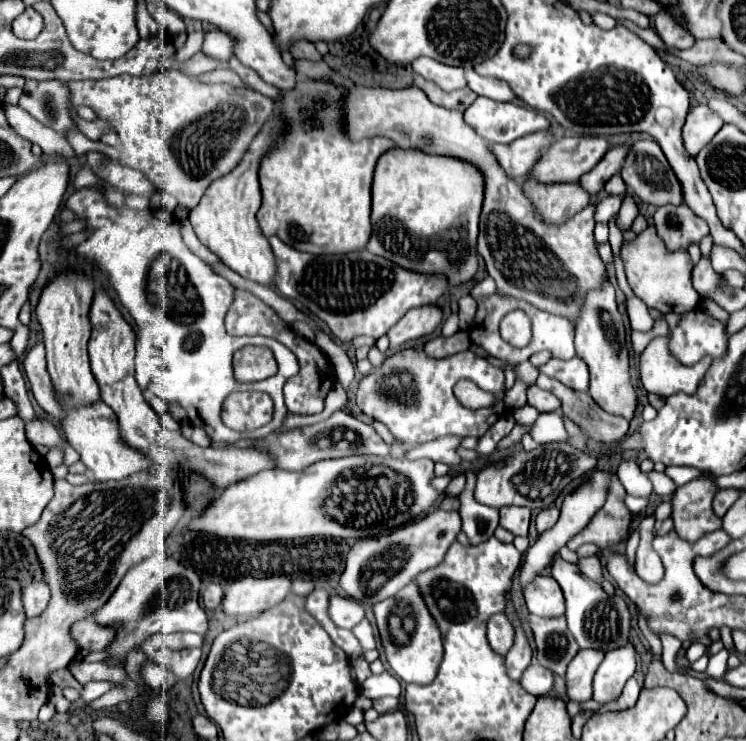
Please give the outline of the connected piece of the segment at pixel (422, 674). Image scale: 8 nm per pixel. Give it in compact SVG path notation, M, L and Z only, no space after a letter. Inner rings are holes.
M408 583L396 597L376 603L374 617L384 647L384 655L392 671L406 683L420 683L420 685L432 683L444 653L442 637L428 609L424 609L424 601L420 601L420 593L416 593L416 585Z

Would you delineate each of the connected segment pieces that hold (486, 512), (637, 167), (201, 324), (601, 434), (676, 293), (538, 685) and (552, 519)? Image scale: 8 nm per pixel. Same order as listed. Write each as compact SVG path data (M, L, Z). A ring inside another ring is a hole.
M466 473L466 485L460 493L460 517L462 517L462 531L466 533L470 545L480 545L488 541L494 535L494 529L498 527L498 509L482 505L474 501L474 485L476 475Z
M636 141L632 145L632 153L628 153L624 167L620 171L626 187L644 203L650 203L654 207L662 205L682 205L684 195L682 195L682 185L676 179L672 167L664 159L662 149L656 145L656 141Z
M78 189L74 195L70 195L68 209L72 209L78 217L84 217L88 221L88 229L92 229L92 237L88 241L84 241L82 245L76 247L76 251L84 257L90 257L94 263L98 263L100 269L104 269L104 273L110 277L110 283L114 287L114 291L120 297L120 303L130 311L132 319L136 324L136 339L151 339L151 365L134 365L135 379L138 386L143 392L144 399L150 405L150 397L164 399L166 403L180 403L190 417L190 423L204 429L208 433L208 437L212 439L214 445L222 447L222 445L230 445L238 439L252 439L252 437L264 437L268 433L272 433L276 427L280 427L284 415L286 415L286 405L284 405L284 393L282 387L286 385L286 381L294 375L298 375L298 359L296 355L286 349L284 345L280 345L274 339L264 339L264 337L232 337L226 333L224 329L224 315L228 311L228 305L232 303L232 293L234 287L220 275L216 275L200 257L196 257L186 243L180 237L180 223L166 211L162 209L148 209L148 211L134 211L134 209L116 209L110 207L104 201L104 195L100 189ZM156 297L170 297L164 301L172 301L170 305L170 317L166 315L164 309L156 307L154 301ZM246 345L264 345L270 347L270 351L276 357L278 363L278 373L264 379L264 381L256 381L256 383L238 383L234 381L232 375L232 355L234 351L246 347ZM234 391L266 391L272 401L274 401L274 417L268 425L256 429L256 431L232 431L222 423L220 411L222 411L222 403L224 399L234 393Z
M540 375L536 385L560 397L562 413L570 417L594 441L602 441L610 445L610 443L620 441L628 433L628 421L624 417L616 417L600 409L588 393L572 391L570 387L564 387L562 383L546 375Z
M652 225L646 231L642 231L632 243L622 245L622 259L624 259L626 277L628 277L632 291L650 309L658 309L664 315L666 313L680 315L680 313L692 311L698 305L700 295L696 293L696 289L692 287L692 281L690 281L692 265L690 265L688 251L668 253L668 249L664 249L664 245L660 245L660 239L656 237L656 229L652 229Z
M534 663L524 671L524 677L520 679L520 685L532 695L544 697L544 695L550 693L550 689L554 685L554 673L544 669L542 665Z
M548 507L548 509L540 511L538 517L536 517L536 529L538 529L538 533L550 529L550 527L558 521L558 515L560 515L560 513L558 513L556 507Z

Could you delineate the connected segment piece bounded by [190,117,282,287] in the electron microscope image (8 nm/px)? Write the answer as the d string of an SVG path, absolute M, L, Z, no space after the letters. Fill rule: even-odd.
M270 117L264 129L258 133L258 137L252 141L248 153L244 155L244 161L240 161L240 165L232 173L216 179L216 183L212 183L206 189L200 203L190 211L190 223L198 239L210 251L218 253L226 267L264 287L276 285L276 259L268 245L266 235L262 233L256 221L256 211L262 203L260 185L258 185L258 161L276 141L280 127L282 121L278 117Z

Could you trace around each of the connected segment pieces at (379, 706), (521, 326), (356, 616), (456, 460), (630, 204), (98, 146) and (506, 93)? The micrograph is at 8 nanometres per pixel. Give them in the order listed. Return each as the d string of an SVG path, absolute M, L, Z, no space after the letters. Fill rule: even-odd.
M382 697L382 699L376 699L374 701L374 709L378 711L378 713L386 713L386 711L394 711L394 709L398 709L398 699L396 697Z
M512 311L500 323L500 335L512 347L524 347L530 341L530 321L524 311Z
M330 597L328 615L336 627L352 629L364 619L364 605L346 597Z
M442 437L436 439L428 445L422 445L418 449L414 449L412 453L408 453L408 459L418 459L418 457L428 457L432 461L440 461L440 463L448 463L450 467L460 467L462 459L456 453L456 437Z
M626 193L624 201L622 201L622 207L620 207L618 215L616 215L616 227L622 229L622 231L628 231L632 227L632 221L636 219L636 215L638 215L638 207L636 207L632 195Z
M78 130L70 131L67 134L67 140L69 141L74 151L76 151L78 158L86 154L88 151L98 151L105 153L113 159L118 158L119 152L116 148L108 146L101 141L92 141Z
M466 71L466 85L482 97L488 97L488 99L494 99L494 101L514 101L512 89L500 79L482 77L476 71Z

